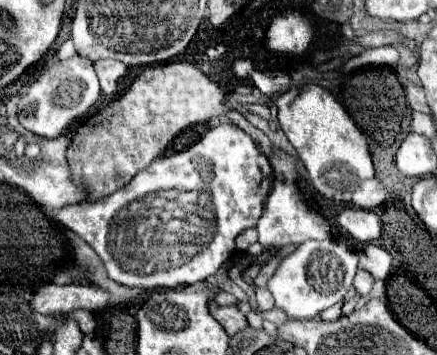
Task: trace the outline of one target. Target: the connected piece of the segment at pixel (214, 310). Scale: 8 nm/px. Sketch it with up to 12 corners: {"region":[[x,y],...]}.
{"region":[[210,301],[210,315],[228,335],[248,325],[234,305],[220,307]]}

